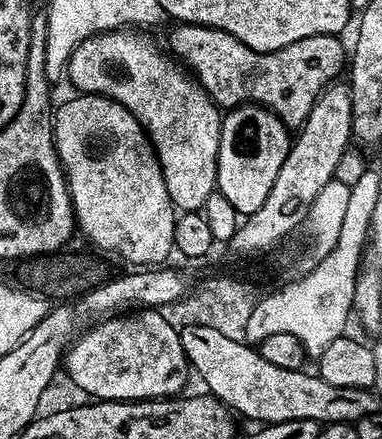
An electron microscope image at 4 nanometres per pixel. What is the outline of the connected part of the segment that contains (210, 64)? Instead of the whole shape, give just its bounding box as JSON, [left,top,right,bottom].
[166,23,349,131]

